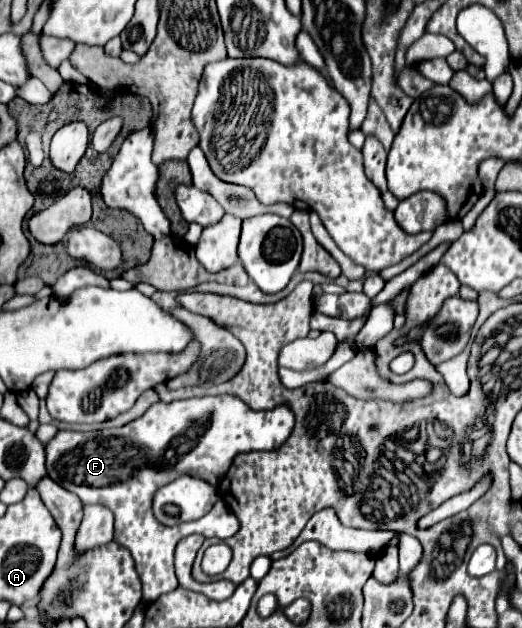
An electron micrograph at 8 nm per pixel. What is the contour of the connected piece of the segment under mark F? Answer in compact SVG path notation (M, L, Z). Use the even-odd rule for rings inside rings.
M231 395L183 399L183 401L173 401L173 403L159 401L159 403L151 405L141 417L137 417L135 421L131 421L123 427L117 427L117 429L101 429L97 433L93 433L93 431L59 431L45 447L45 451L47 451L45 467L47 467L47 475L55 483L59 483L63 489L75 493L83 505L103 503L105 507L109 507L113 511L113 515L115 515L113 541L117 541L119 545L123 545L131 551L131 555L135 559L137 575L143 583L143 599L147 603L151 603L159 595L173 591L179 585L177 577L175 577L175 567L173 567L173 553L181 539L193 535L193 533L203 535L203 537L227 539L240 527L237 517L223 501L218 501L211 511L201 517L199 521L165 527L153 517L155 491L171 481L179 479L181 475L199 477L211 485L217 485L237 453L279 449L283 445L283 441L289 439L293 427L295 427L295 415L293 415L291 407L287 407L287 403L281 403L279 407L273 407L271 411L253 411L239 397L231 397ZM127 465L131 469L129 475L125 473Z

